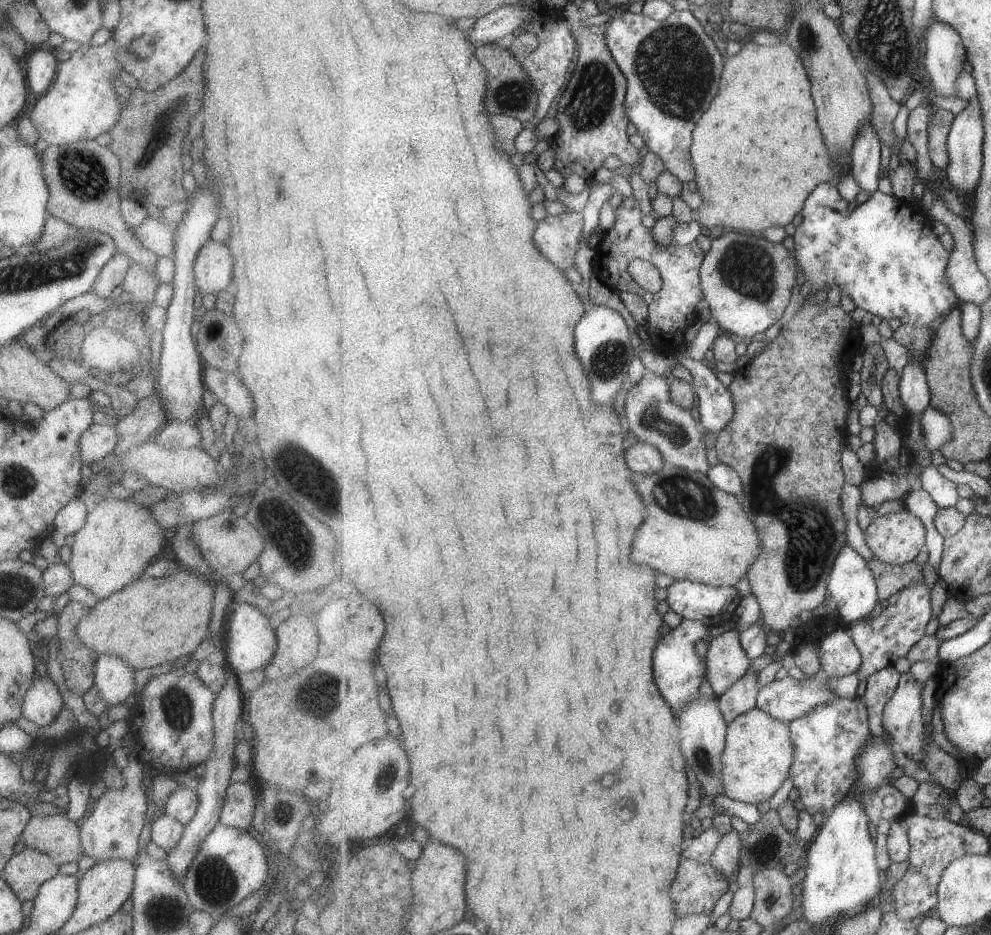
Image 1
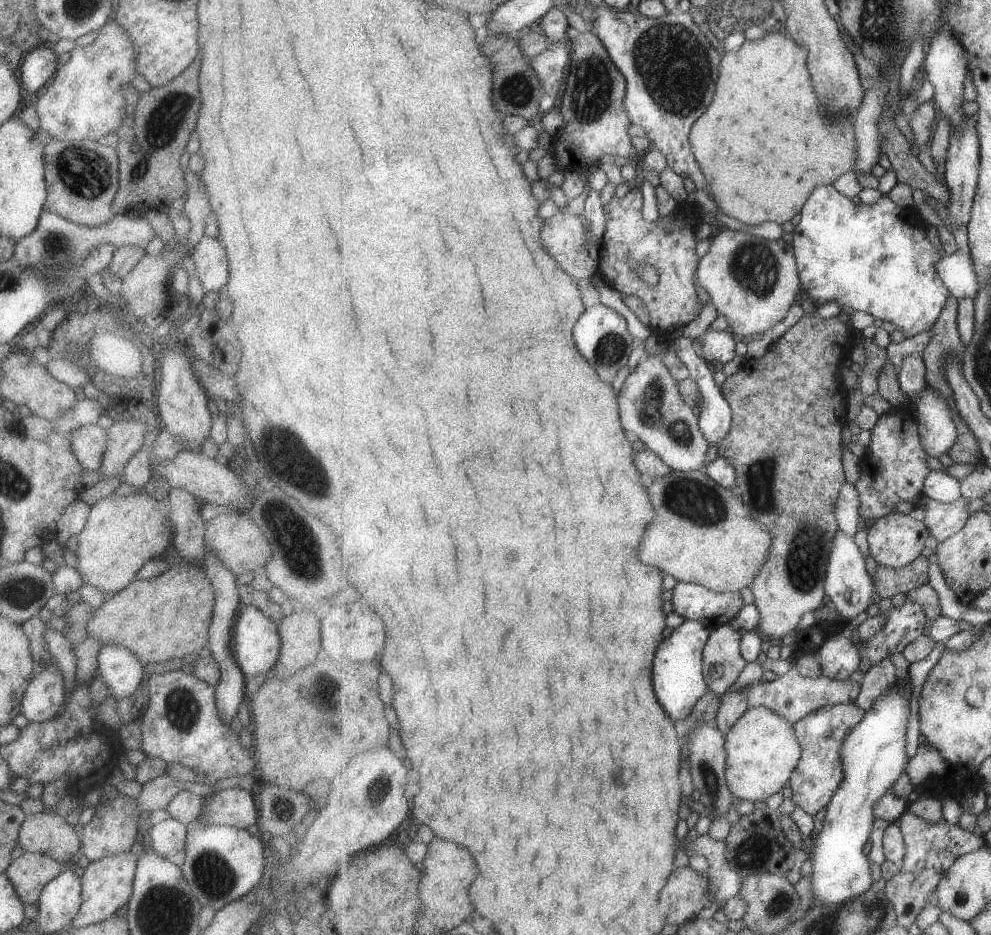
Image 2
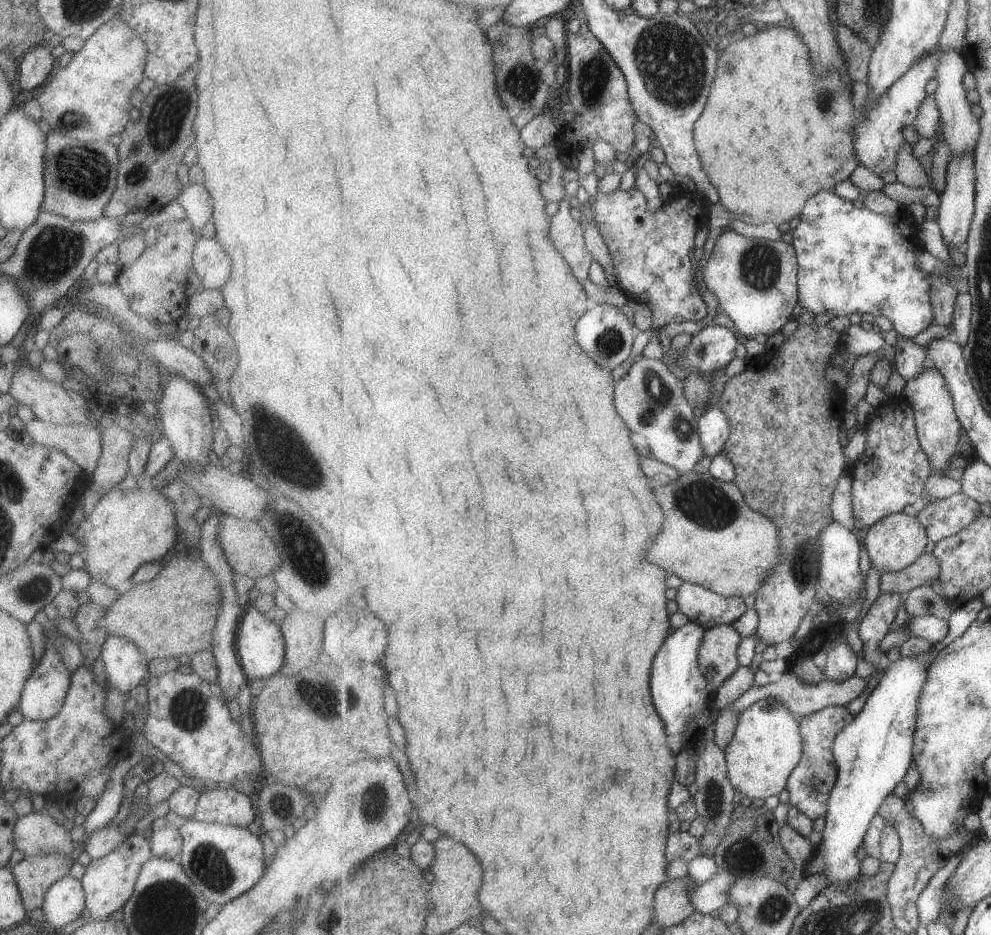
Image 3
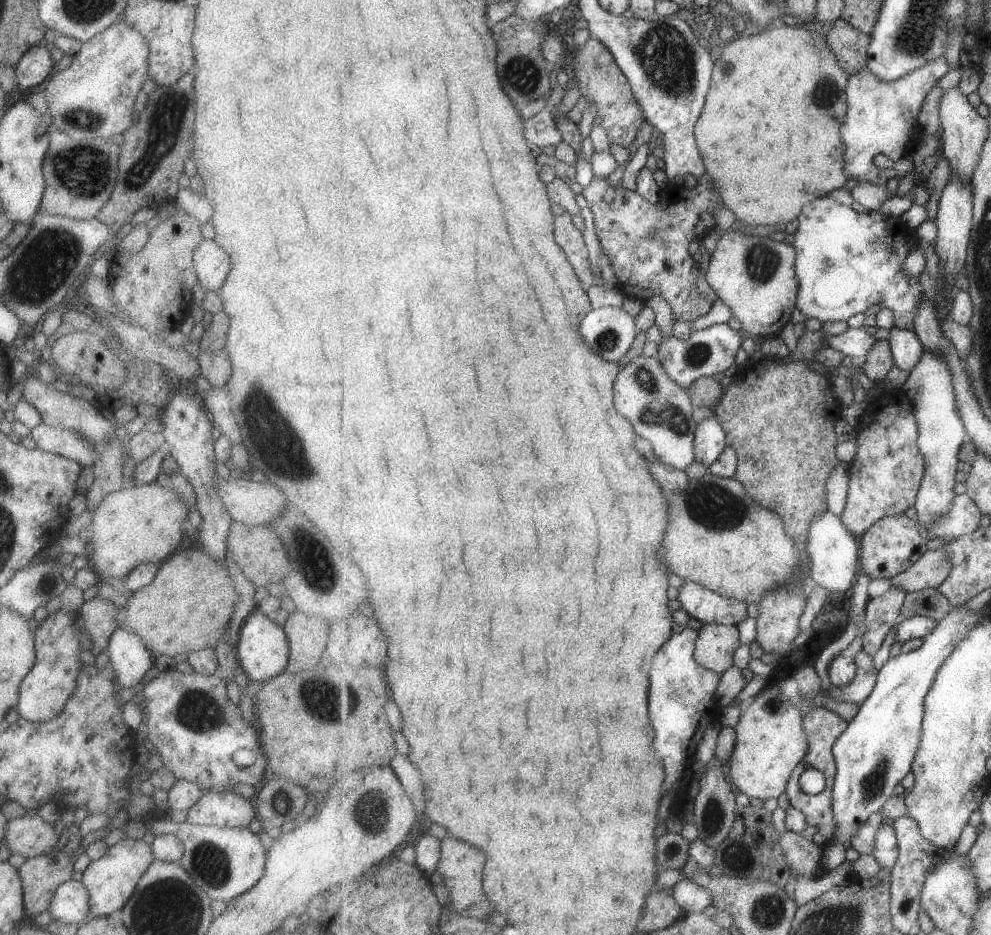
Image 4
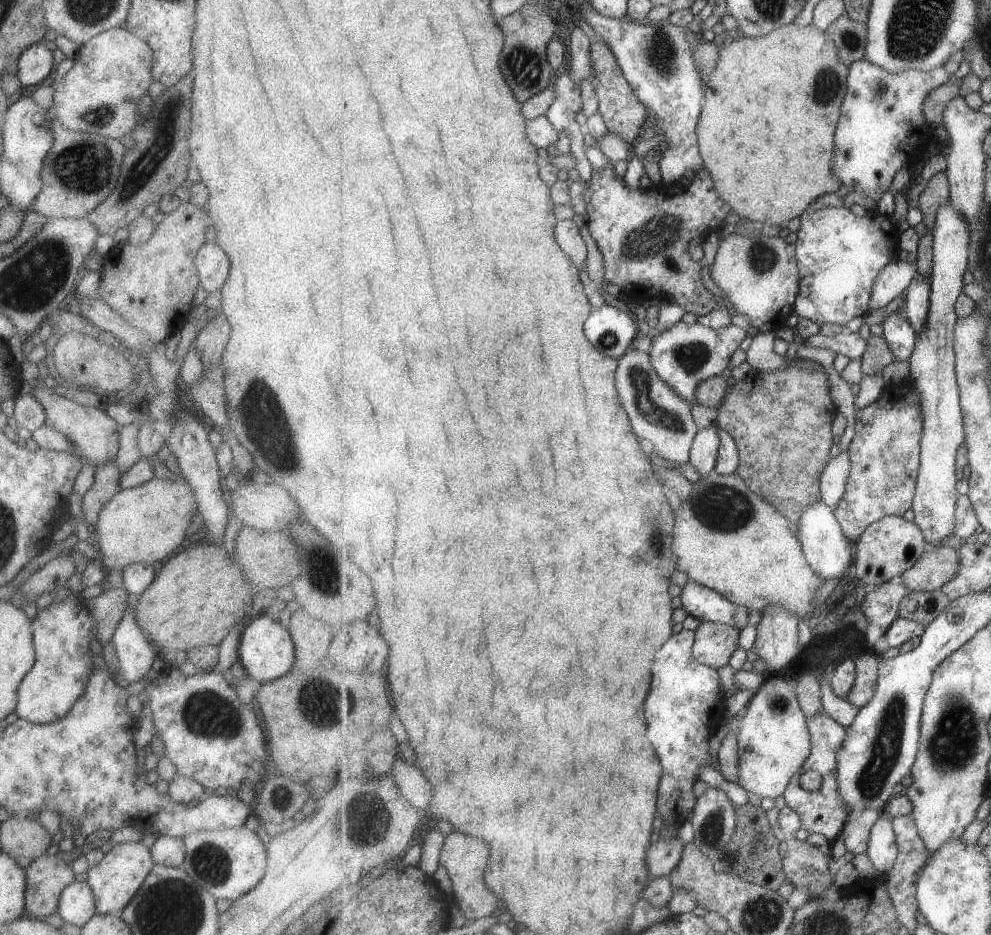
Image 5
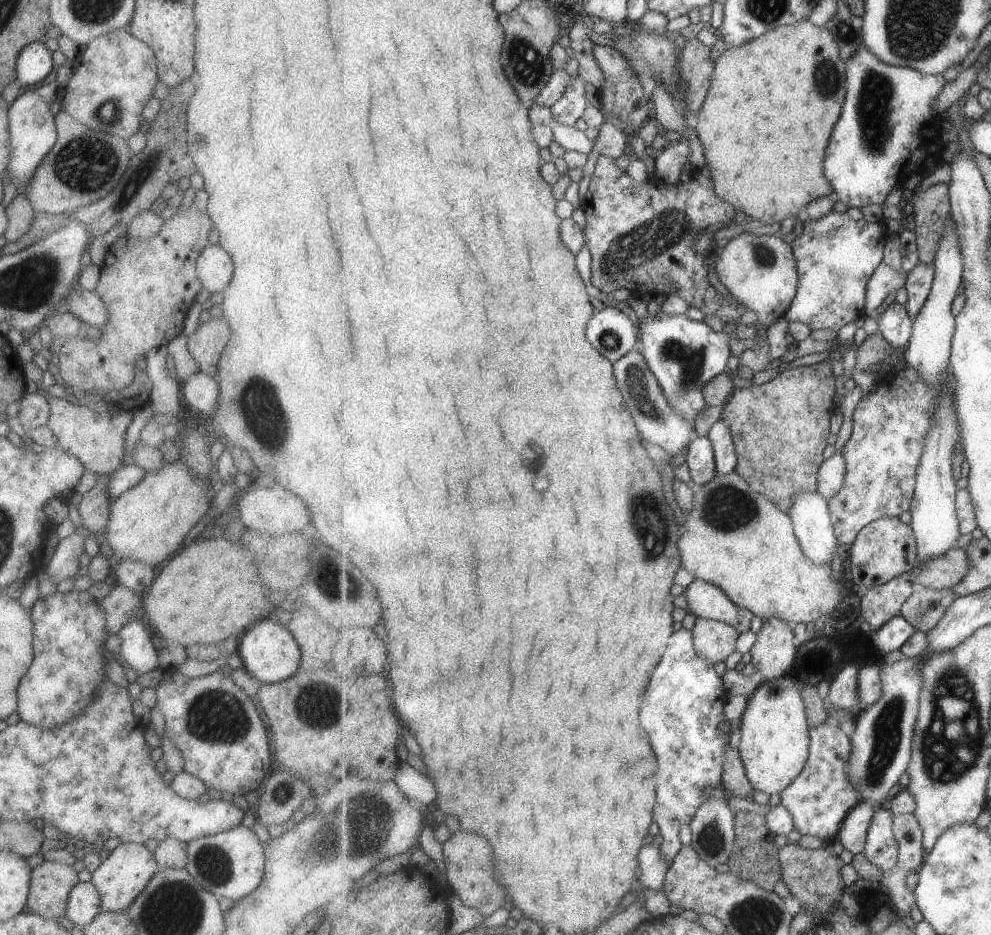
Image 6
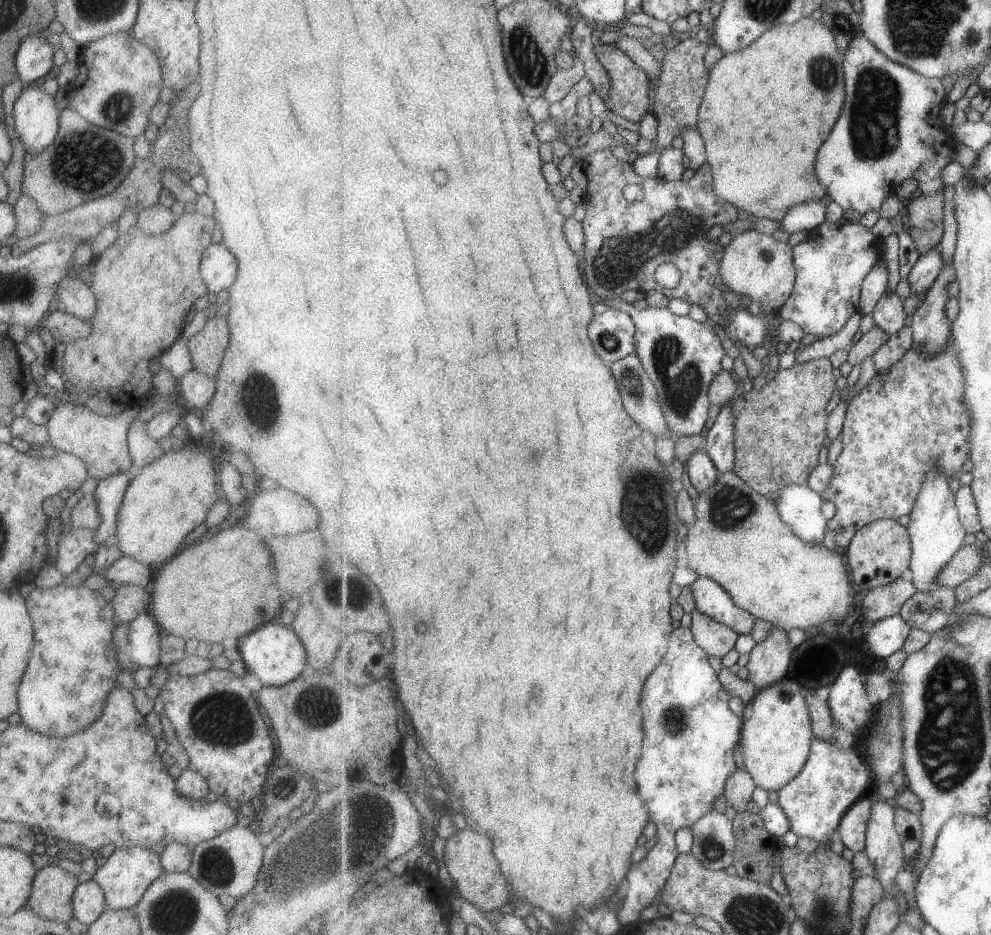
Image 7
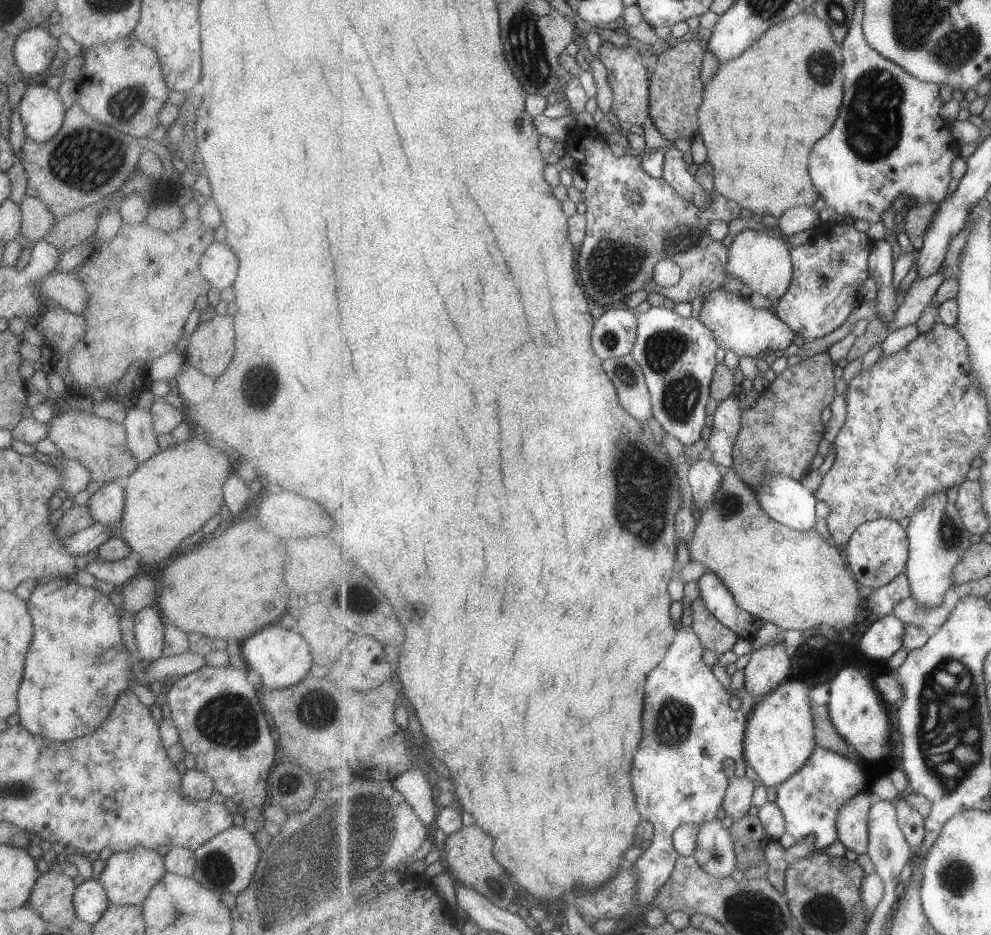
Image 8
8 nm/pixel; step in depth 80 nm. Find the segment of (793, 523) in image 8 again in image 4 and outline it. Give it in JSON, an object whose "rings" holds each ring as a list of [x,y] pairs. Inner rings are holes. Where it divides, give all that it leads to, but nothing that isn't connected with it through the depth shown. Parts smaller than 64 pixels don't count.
{"rings":[[[828,510],[823,512],[813,524],[811,524],[811,534],[809,539],[809,558],[811,558],[811,582],[819,585],[829,592],[843,594],[846,590],[852,588],[857,581],[860,569],[859,553],[860,538],[849,532],[842,518],[839,518]]]}

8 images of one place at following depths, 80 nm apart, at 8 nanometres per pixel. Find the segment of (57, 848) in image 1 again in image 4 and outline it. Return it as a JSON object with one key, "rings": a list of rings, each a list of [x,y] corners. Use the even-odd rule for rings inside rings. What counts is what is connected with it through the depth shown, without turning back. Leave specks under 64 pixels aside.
{"rings":[[[25,813],[7,822],[5,842],[10,853],[27,859],[57,851],[60,836],[55,833],[53,824],[37,814]]]}

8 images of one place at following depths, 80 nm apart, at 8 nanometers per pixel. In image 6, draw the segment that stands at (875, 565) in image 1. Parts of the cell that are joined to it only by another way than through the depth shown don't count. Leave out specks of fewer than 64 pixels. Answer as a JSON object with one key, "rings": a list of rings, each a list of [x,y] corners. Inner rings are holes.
{"rings":[[[954,547],[947,554],[929,562],[921,562],[909,574],[909,580],[923,589],[951,589],[959,584],[969,571],[967,550]]]}

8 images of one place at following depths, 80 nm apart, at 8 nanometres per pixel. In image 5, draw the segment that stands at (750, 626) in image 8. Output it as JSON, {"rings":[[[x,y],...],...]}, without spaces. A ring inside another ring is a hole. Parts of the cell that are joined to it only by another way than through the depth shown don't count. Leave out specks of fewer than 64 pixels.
{"rings":[[[690,581],[679,596],[686,613],[701,622],[729,624],[739,630],[749,624],[749,608],[731,602],[721,593]]]}

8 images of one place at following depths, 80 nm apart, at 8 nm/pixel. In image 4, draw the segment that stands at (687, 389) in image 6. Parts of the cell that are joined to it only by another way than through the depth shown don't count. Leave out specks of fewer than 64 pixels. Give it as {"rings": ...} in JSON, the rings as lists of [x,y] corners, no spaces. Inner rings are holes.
{"rings":[[[726,323],[715,324],[704,330],[695,330],[687,340],[681,340],[672,334],[669,338],[660,340],[661,348],[657,359],[675,383],[687,389],[695,383],[695,380],[723,374],[728,368],[734,367],[735,356],[745,337],[746,334],[742,331],[733,330]]]}

